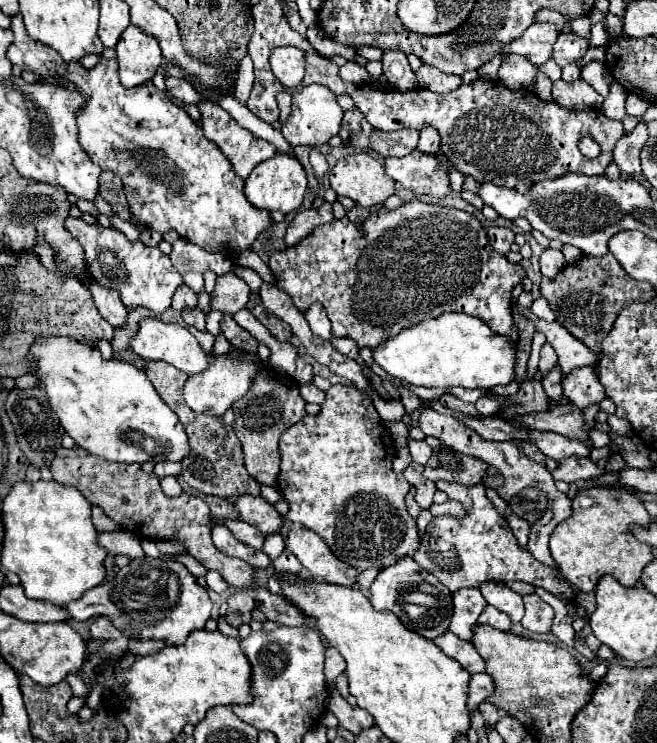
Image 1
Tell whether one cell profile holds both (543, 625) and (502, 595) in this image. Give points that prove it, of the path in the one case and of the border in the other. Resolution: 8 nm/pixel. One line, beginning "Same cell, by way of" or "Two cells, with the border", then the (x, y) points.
Two cells, with the border (521, 622), (525, 614), (525, 604), (523, 601), (523, 597)

